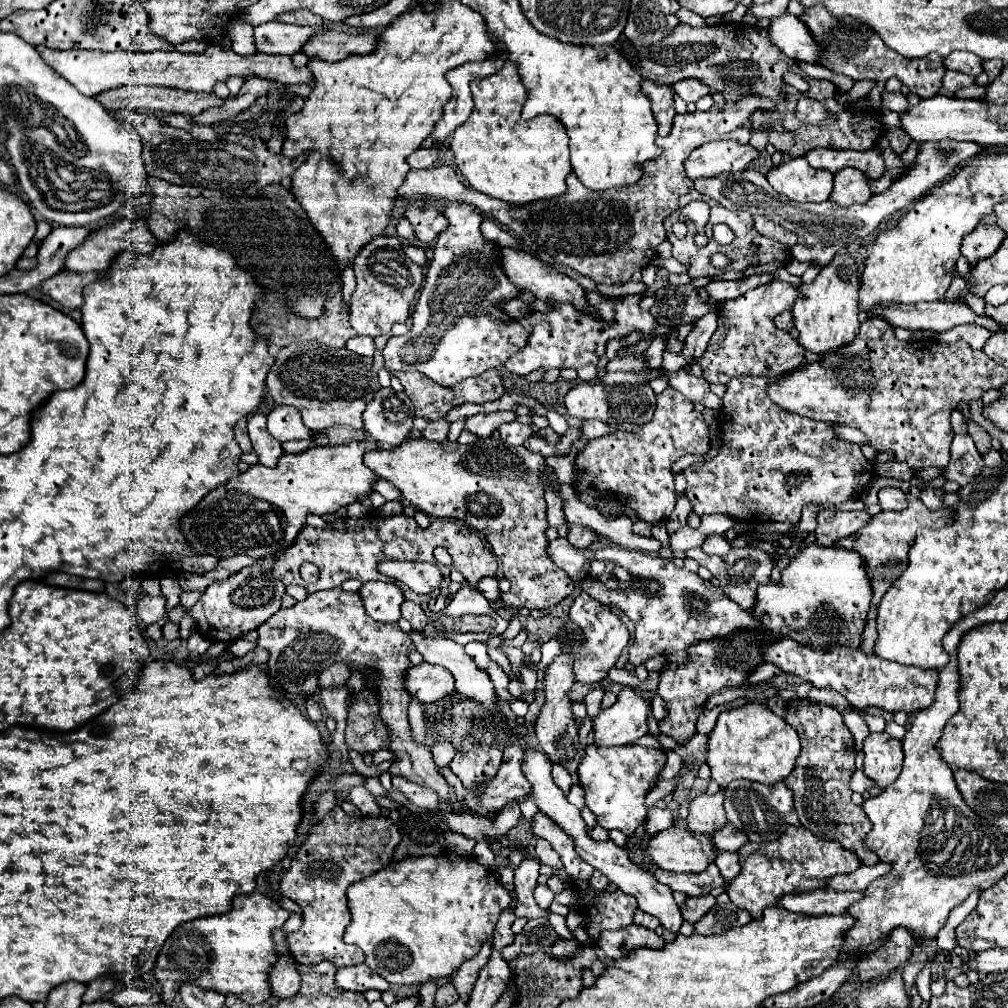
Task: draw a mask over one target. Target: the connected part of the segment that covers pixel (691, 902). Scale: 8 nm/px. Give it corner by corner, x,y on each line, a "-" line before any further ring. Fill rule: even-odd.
711,894
707,896
689,896
683,904
681,904
681,914
683,914
683,920
695,924
703,914
707,914
715,904
715,898

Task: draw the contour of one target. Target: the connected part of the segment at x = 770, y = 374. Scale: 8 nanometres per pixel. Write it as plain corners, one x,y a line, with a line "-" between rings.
775,280
739,296
737,300
723,302
719,310
719,326
713,332
703,356
697,360
703,370
703,378
709,384
727,384
735,376
775,378
803,364
805,348
801,348
789,332
775,328
773,322
777,314
793,306
797,296
799,292
795,286

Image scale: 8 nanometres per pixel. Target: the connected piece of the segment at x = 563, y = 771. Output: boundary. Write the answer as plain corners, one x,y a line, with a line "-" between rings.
561,764
557,766
553,766
553,780
555,780
555,784
559,784
559,788
563,788
563,792
567,794
569,792
569,788
571,788
571,784
573,784
573,780
571,780
571,774
567,772
567,768
563,768

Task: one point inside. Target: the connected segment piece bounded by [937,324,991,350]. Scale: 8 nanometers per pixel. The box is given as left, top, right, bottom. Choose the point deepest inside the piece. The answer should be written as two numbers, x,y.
974,336

